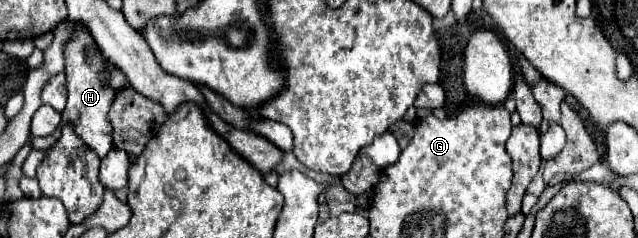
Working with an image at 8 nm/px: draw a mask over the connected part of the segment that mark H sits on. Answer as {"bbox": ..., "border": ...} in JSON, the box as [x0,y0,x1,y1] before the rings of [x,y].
{"bbox":[61,24,115,158],"border":[[[75,24],[75,36],[67,40],[65,54],[65,76],[67,76],[67,106],[61,112],[62,128],[67,122],[73,122],[77,126],[77,134],[83,138],[87,146],[91,146],[101,158],[113,148],[113,128],[107,120],[107,112],[111,110],[111,102],[115,100],[115,90],[109,86],[109,70],[107,62],[103,58],[101,48],[97,48],[95,40],[91,40],[91,32],[83,28],[83,24]]]}

